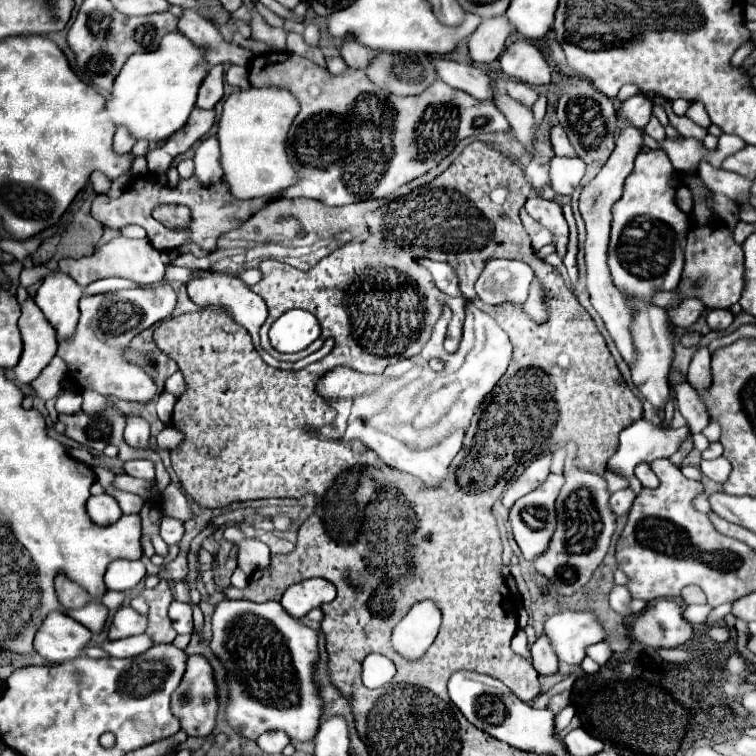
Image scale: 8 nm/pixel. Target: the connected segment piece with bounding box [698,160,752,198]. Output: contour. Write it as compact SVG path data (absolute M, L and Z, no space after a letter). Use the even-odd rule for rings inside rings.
M700 160L698 174L708 190L722 192L730 198L734 198L738 192L748 192L752 182L748 178L742 178L738 174L732 174L728 170L714 170L706 160Z

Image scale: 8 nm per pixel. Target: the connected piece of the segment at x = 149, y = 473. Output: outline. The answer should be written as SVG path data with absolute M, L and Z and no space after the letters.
M128 460L122 464L122 470L134 478L154 480L154 464L150 460Z

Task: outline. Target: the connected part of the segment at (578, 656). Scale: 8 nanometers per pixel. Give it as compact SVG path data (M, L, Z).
M560 612L546 620L544 634L560 662L578 666L590 644L604 640L606 632L590 612Z

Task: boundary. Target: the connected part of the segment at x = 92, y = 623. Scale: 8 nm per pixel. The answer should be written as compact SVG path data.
M88 602L86 606L76 608L76 610L64 608L64 612L70 614L80 624L84 624L90 632L100 632L104 622L106 622L106 618L108 618L108 610L100 602Z

